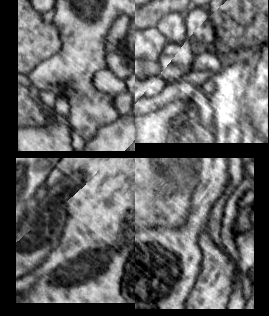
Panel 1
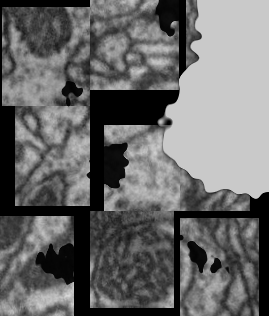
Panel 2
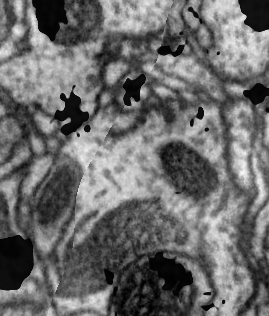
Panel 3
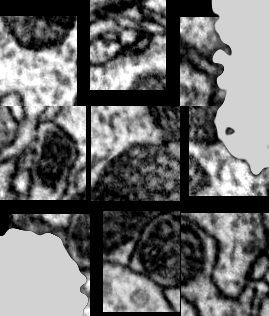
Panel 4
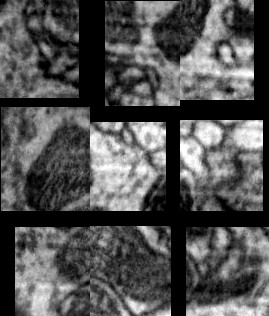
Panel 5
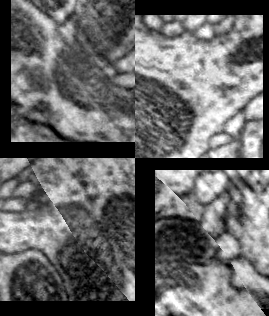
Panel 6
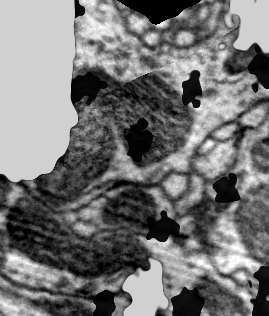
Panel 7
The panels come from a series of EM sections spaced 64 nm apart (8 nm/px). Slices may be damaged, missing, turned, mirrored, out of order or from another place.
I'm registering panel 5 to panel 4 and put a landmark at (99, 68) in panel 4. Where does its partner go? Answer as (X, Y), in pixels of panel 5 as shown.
(112, 139)

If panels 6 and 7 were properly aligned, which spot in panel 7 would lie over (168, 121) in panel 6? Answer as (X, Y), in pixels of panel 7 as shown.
(166, 119)

